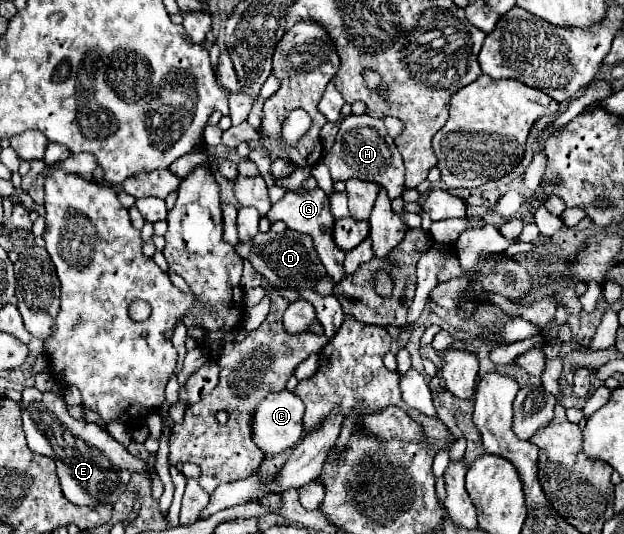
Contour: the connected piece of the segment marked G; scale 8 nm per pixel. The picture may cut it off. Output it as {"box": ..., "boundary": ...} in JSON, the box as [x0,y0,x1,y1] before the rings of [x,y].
{"box":[267,187,345,283],"boundary":[[[301,187],[301,189],[297,189],[295,193],[293,193],[293,191],[285,193],[281,201],[277,201],[277,203],[271,205],[271,209],[267,211],[267,219],[269,219],[271,223],[283,221],[289,229],[295,229],[295,231],[299,231],[299,233],[309,233],[309,235],[313,235],[313,243],[317,245],[317,255],[319,255],[321,263],[325,265],[329,277],[331,277],[335,283],[339,283],[341,279],[345,279],[345,269],[343,269],[345,253],[333,245],[331,233],[333,233],[333,221],[335,221],[335,217],[333,217],[331,211],[329,211],[329,197],[323,193],[323,189],[319,189],[319,187],[315,187],[315,189],[305,189],[305,187]]]}

